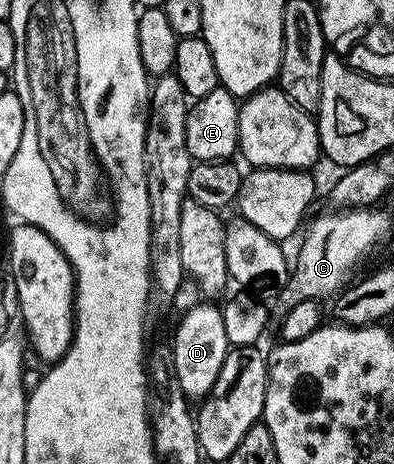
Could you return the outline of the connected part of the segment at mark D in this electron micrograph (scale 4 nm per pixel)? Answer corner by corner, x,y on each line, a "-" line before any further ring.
198,304
192,306
189,310
184,311
182,318
185,319
178,324
177,331
174,332
173,339
171,339
173,373
176,374
186,398
201,400
215,384
215,380
219,376
219,368
223,368
225,354
231,349
231,341
229,342
231,330
220,305

